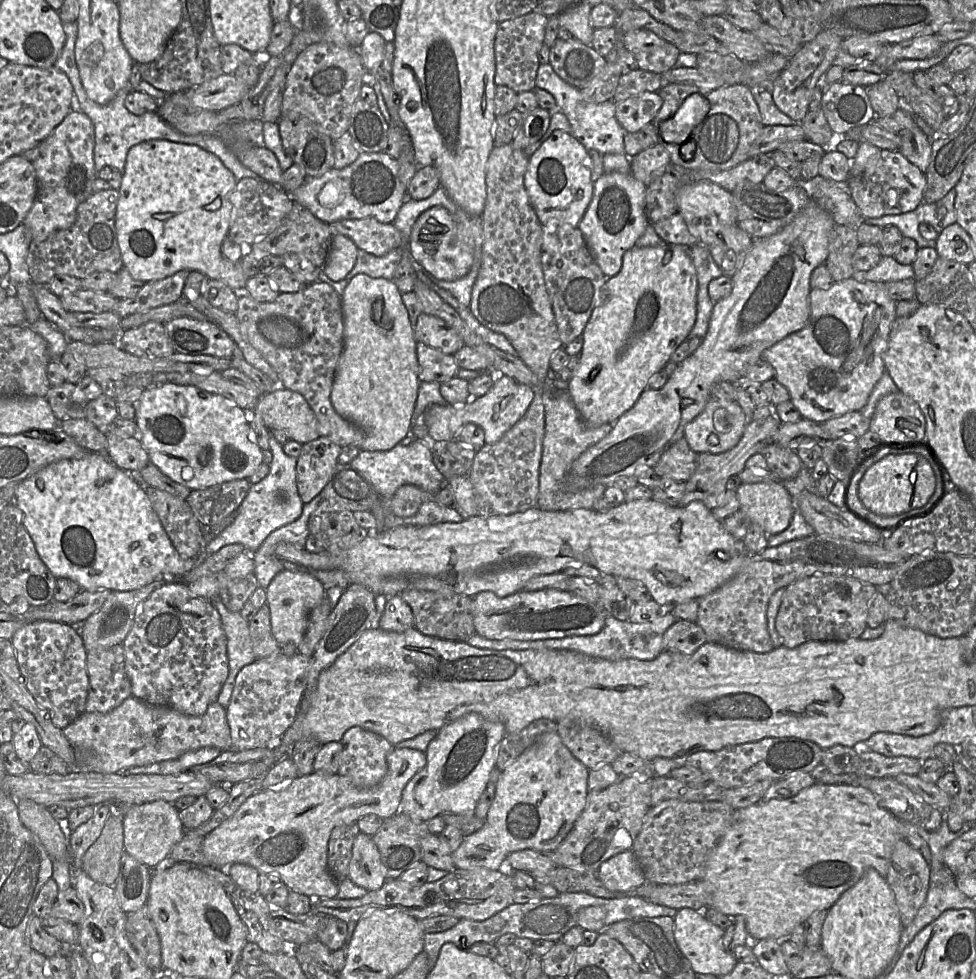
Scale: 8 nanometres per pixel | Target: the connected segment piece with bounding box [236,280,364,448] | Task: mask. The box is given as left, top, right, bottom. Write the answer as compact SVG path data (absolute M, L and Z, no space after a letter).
M320 280L304 286L297 292L280 293L272 302L257 301L245 292L237 293L237 296L236 315L250 344L277 372L279 385L298 392L305 398L317 419L319 435L340 447L352 445L360 448L364 440L363 431L341 417L333 408L330 399L334 374L343 347L341 296L333 287Z

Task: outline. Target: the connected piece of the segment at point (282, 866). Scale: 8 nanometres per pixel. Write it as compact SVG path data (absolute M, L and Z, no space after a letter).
M397 748L387 755L387 773L375 786L361 788L345 776L320 774L298 776L279 790L262 789L250 796L239 809L221 825L205 836L203 853L216 868L232 864L247 864L259 873L275 874L289 890L309 897L334 898L339 882L328 869L328 841L335 827L357 822L362 816L375 814L387 819L399 812L402 792L410 779L427 763L426 753L411 748Z

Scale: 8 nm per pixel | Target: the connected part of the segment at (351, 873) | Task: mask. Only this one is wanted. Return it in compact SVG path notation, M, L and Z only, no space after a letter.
M363 832L354 840L347 877L367 891L378 890L386 882L379 851L372 837Z

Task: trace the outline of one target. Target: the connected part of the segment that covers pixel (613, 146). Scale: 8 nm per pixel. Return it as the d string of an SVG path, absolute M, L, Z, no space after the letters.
M549 63L540 64L535 85L537 88L546 90L554 96L556 106L547 109L550 115L552 116L556 112L564 113L571 124L571 134L588 151L596 150L602 155L626 154L624 138L628 132L617 121L616 105L613 101L609 100L599 104L586 101L582 96L581 90L560 78Z

